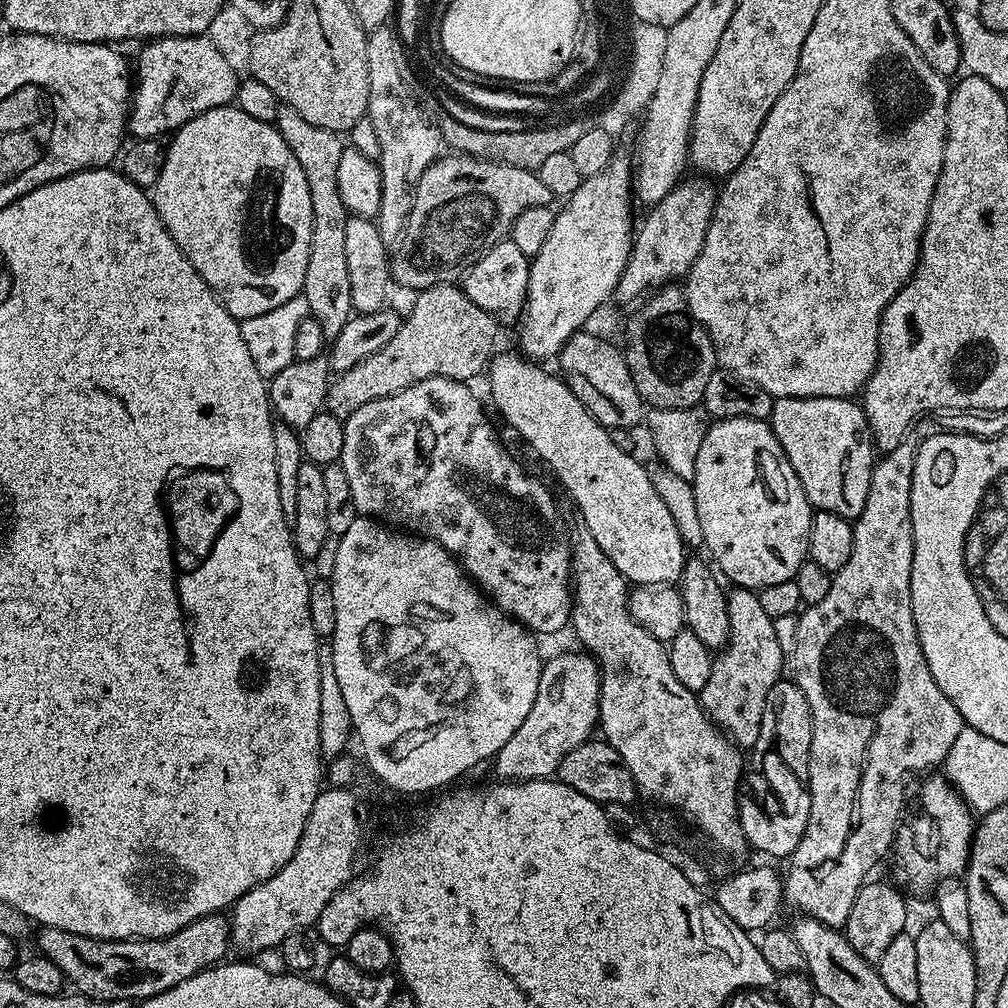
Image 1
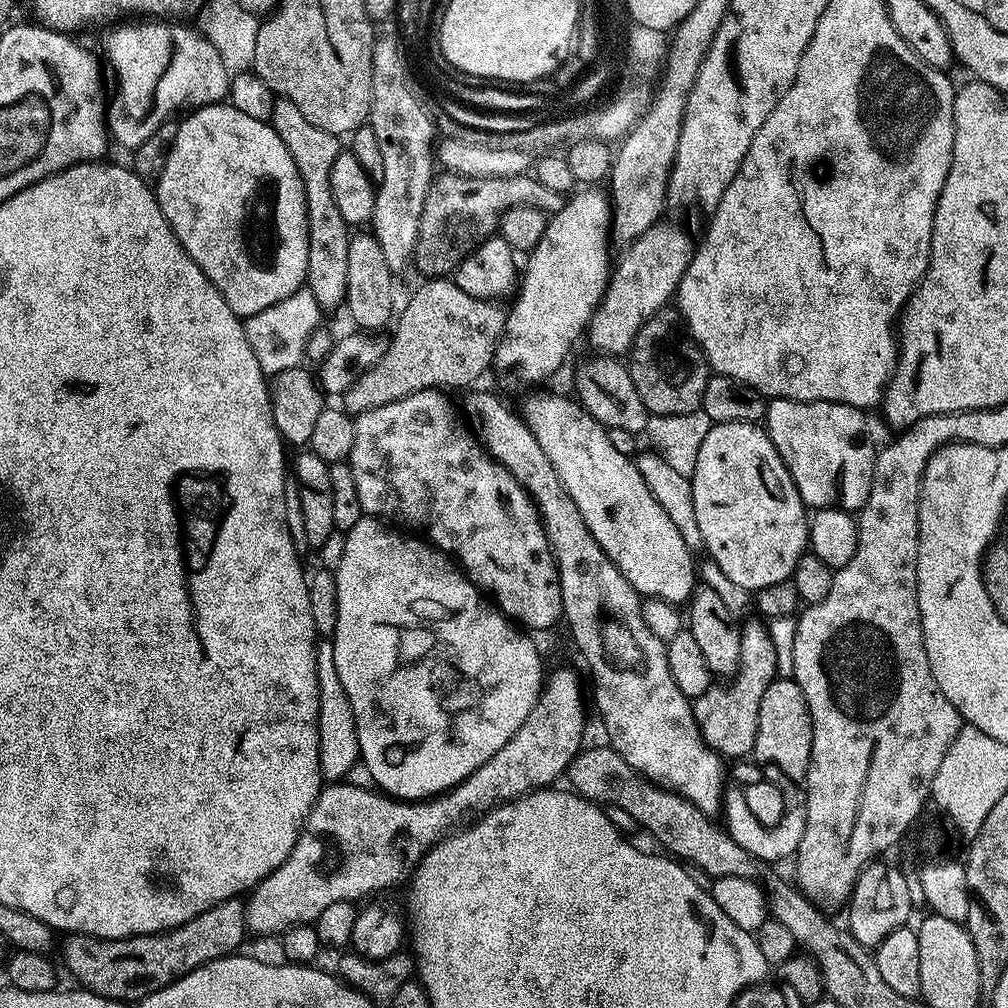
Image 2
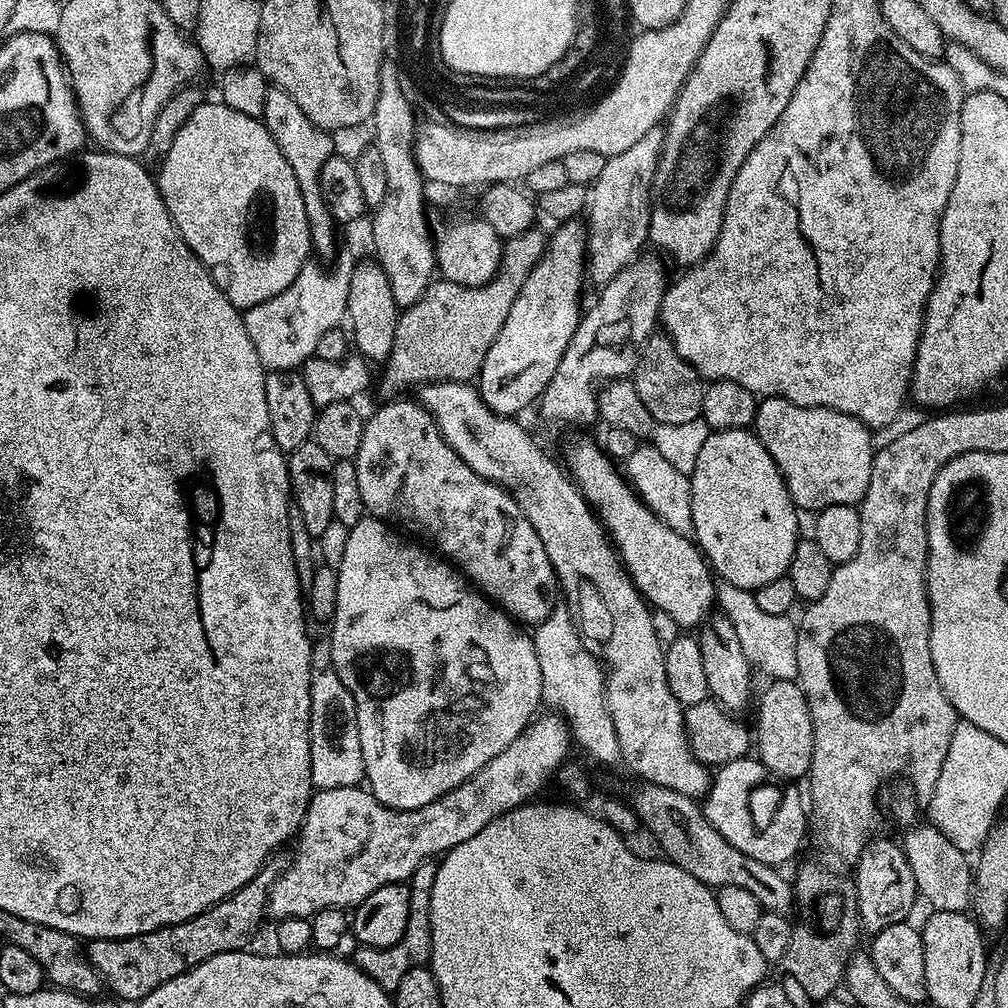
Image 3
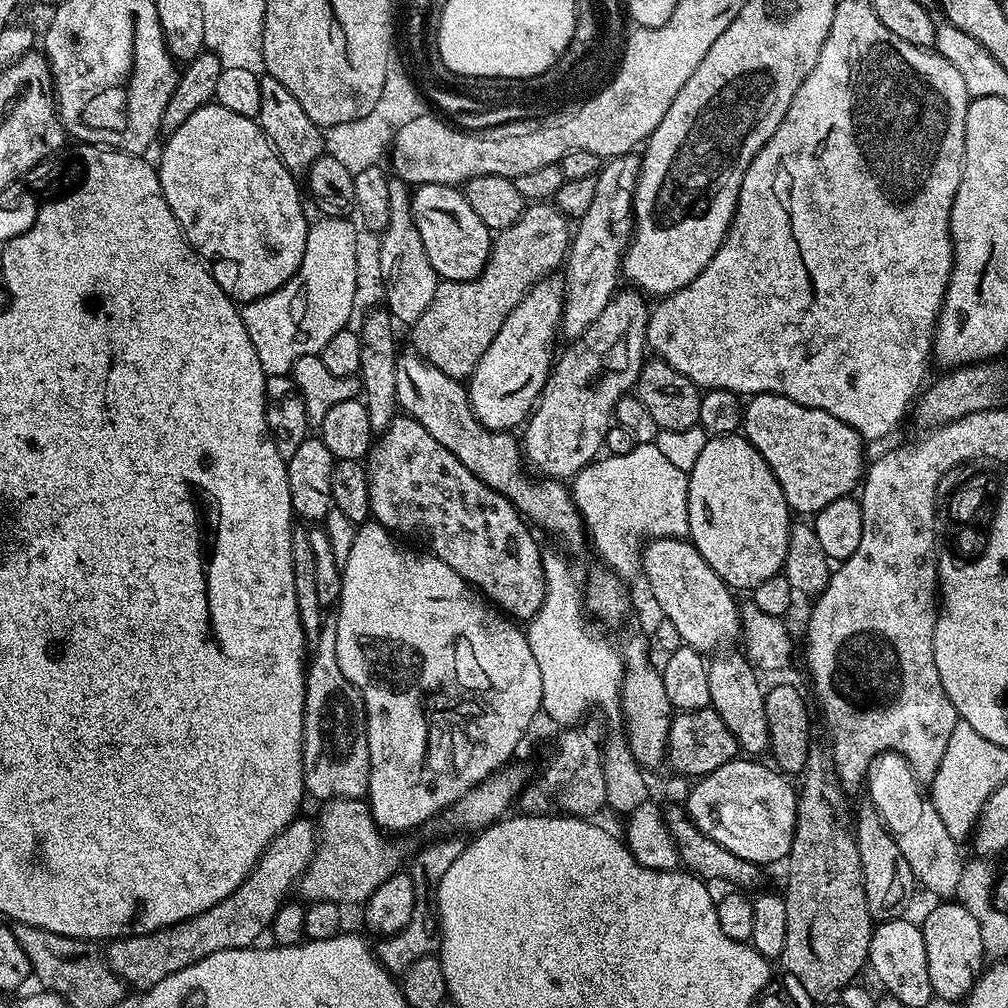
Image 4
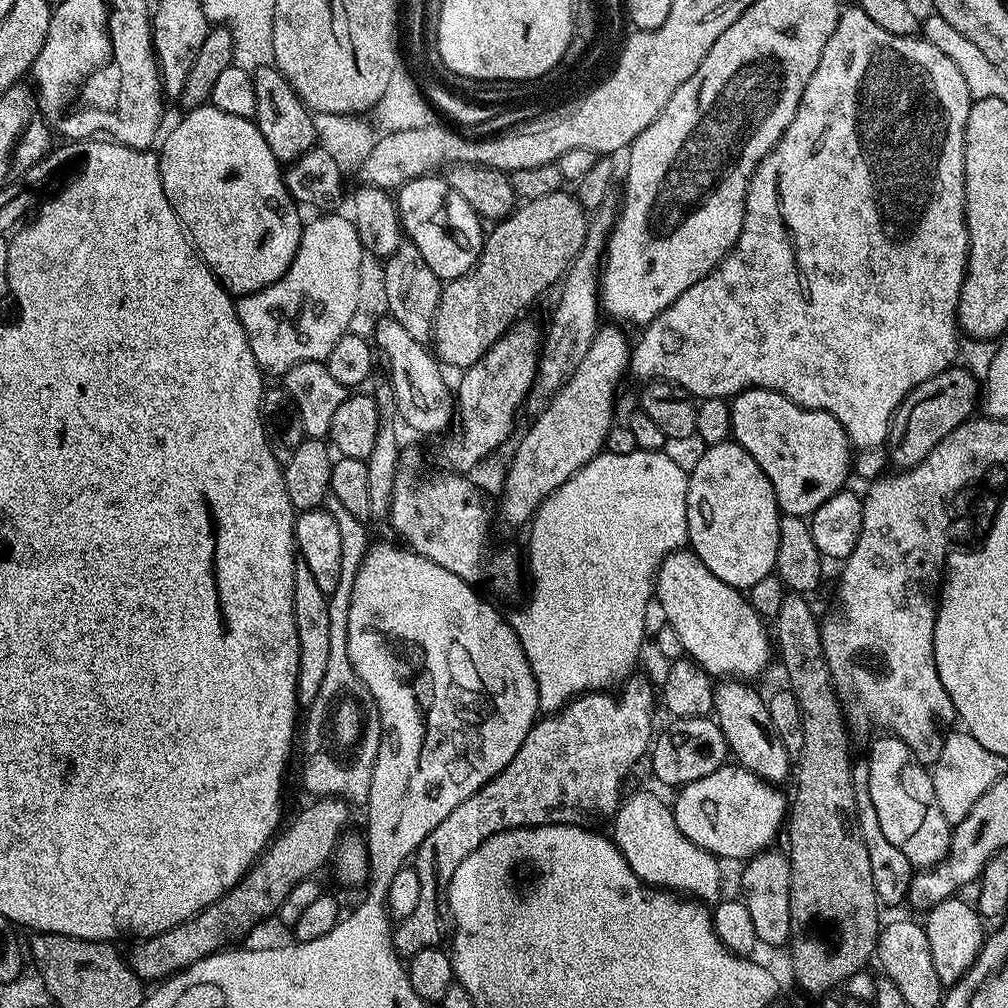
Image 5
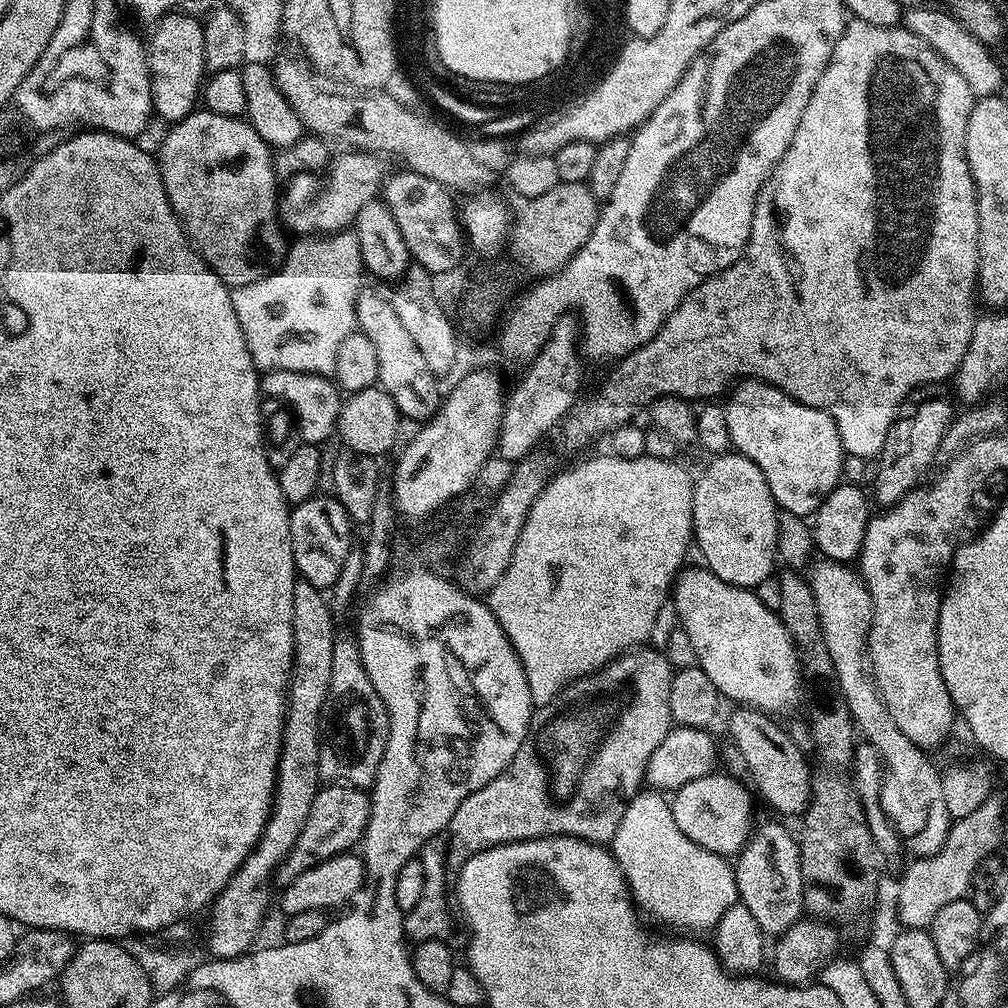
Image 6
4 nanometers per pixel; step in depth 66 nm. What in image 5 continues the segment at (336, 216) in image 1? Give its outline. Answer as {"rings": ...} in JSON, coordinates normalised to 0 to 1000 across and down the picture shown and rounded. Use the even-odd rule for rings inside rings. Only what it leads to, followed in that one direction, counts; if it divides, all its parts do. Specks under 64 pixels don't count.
{"rings":[[[259,63],[253,70],[250,71],[250,88],[252,89],[252,118],[260,137],[264,137],[264,145],[268,145],[268,153],[278,160],[279,164],[285,165],[291,159],[295,159],[301,151],[308,150],[314,146],[314,137],[310,120],[311,112],[296,97],[296,93],[284,81],[284,77],[269,63]]]}

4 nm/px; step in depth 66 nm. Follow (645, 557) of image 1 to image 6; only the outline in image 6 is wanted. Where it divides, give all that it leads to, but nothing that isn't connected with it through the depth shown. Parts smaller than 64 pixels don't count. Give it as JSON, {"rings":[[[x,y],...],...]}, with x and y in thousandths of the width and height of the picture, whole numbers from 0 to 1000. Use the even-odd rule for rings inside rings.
{"rings":[[[680,563],[672,570],[665,587],[666,598],[671,598],[674,622],[679,623],[685,632],[692,662],[700,669],[700,673],[704,673],[704,677],[708,677],[719,695],[730,694],[726,696],[740,702],[753,702],[763,708],[788,705],[794,698],[796,664],[790,643],[773,610],[756,601],[747,584],[730,583],[727,579],[716,577],[716,573],[702,566],[701,563],[693,563]]]}

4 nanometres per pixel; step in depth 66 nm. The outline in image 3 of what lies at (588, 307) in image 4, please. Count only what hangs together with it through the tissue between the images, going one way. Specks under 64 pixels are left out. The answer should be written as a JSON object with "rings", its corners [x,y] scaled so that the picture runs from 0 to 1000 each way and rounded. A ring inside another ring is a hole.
{"rings":[[[652,125],[645,129],[629,145],[617,149],[617,153],[603,156],[597,173],[585,184],[581,207],[583,249],[581,251],[581,274],[591,284],[598,284],[621,263],[636,253],[638,242],[644,241],[645,212],[647,211],[647,182],[651,179],[651,166],[659,144],[660,128]]]}

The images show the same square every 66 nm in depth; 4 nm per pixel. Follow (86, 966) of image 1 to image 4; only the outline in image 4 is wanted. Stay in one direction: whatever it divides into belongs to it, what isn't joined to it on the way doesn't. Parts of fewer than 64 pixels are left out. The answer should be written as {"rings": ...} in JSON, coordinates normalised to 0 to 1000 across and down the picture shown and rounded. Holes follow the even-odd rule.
{"rings":[[[302,813],[289,813],[284,823],[270,832],[240,879],[236,879],[232,887],[220,891],[220,895],[208,899],[208,903],[192,911],[185,911],[168,921],[106,934],[105,951],[115,969],[123,973],[128,981],[146,982],[157,978],[161,970],[169,970],[169,966],[177,966],[177,962],[185,962],[185,958],[192,958],[192,954],[208,950],[208,946],[251,939],[257,934],[254,932],[269,922],[270,913],[279,897],[287,892],[286,884],[289,881],[291,884],[313,846],[314,818]]]}

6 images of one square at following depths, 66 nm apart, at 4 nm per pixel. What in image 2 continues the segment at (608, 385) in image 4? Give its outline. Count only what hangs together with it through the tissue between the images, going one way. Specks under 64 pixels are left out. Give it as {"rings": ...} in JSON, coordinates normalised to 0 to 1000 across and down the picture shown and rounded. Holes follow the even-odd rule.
{"rings":[[[659,221],[645,224],[641,232],[616,249],[619,251],[612,262],[610,259],[603,276],[603,287],[581,326],[581,338],[591,348],[588,350],[618,354],[626,346],[636,323],[651,311],[660,309],[670,295],[677,272],[681,272],[681,264],[687,259],[688,238],[673,223]]]}

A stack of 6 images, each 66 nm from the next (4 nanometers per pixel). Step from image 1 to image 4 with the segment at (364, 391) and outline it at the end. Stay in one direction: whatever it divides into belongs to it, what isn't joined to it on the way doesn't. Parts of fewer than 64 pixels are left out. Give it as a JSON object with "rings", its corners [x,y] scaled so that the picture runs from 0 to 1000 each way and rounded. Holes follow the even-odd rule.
{"rings":[[[528,200],[521,205],[520,210],[502,228],[491,231],[488,240],[488,251],[484,254],[478,272],[469,278],[437,278],[433,284],[433,294],[423,304],[419,315],[407,322],[409,329],[408,348],[414,349],[424,361],[429,361],[438,371],[449,373],[451,377],[459,378],[467,374],[468,368],[474,363],[474,355],[482,351],[482,343],[490,339],[490,331],[498,327],[498,319],[518,300],[528,283],[533,282],[542,274],[553,269],[552,265],[561,261],[565,241],[565,218],[559,210],[553,208],[548,200]]]}

